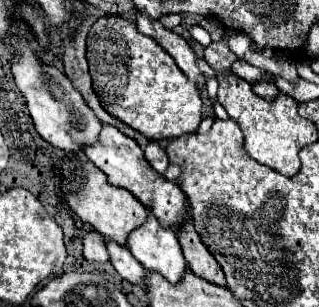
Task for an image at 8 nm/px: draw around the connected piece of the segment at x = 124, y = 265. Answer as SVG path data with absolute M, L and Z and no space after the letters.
M113 241L107 243L107 249L109 249L109 255L111 255L111 263L113 267L117 269L117 273L133 283L133 285L139 285L143 291L145 291L145 277L147 277L147 269L143 269L143 265L139 265L139 261L135 261L135 257L129 253L127 247L121 247Z

